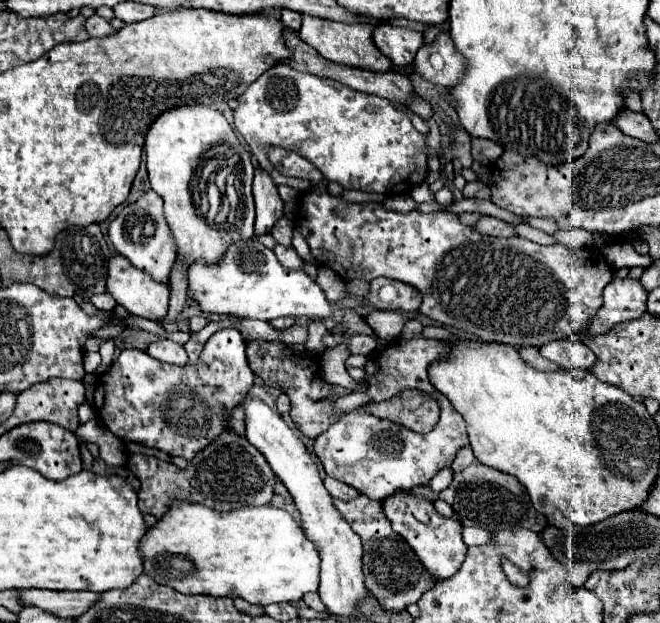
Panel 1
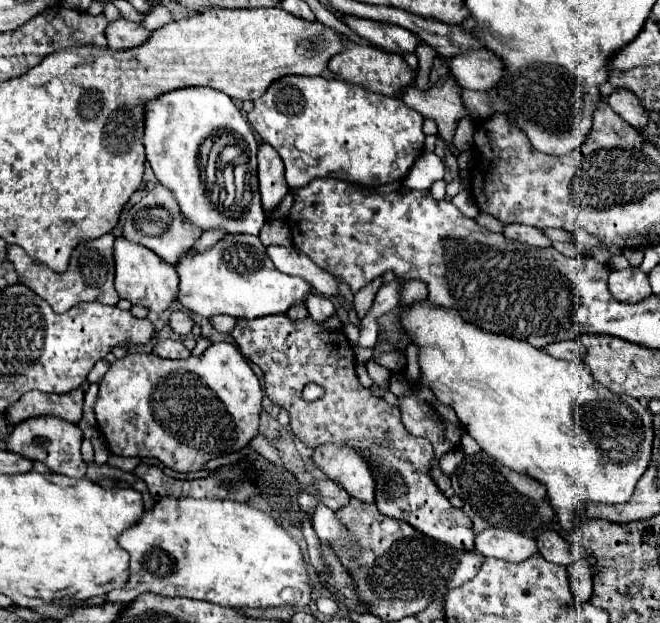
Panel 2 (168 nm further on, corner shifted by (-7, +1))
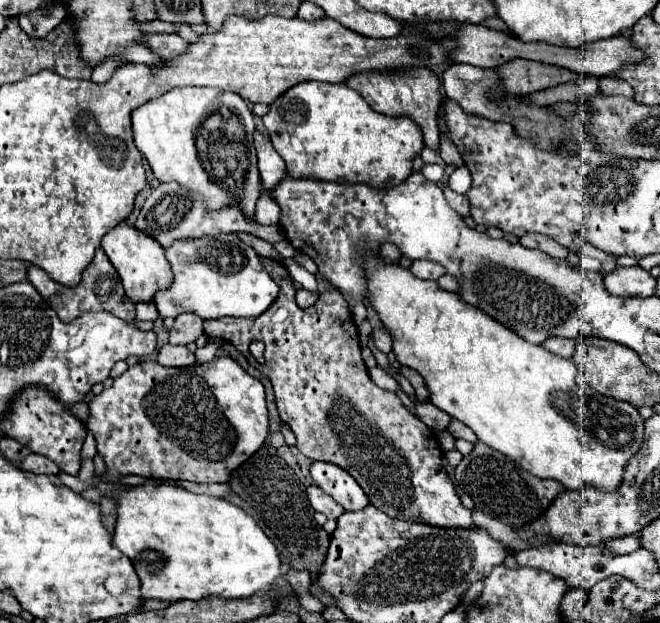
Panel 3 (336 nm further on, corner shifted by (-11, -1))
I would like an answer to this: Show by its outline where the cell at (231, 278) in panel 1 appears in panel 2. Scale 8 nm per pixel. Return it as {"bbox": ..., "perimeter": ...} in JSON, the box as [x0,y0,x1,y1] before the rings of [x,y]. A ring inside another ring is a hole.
{"bbox":[175,234,311,320],"perimeter":[[[251,234],[225,236],[205,252],[189,250],[179,258],[179,266],[175,268],[179,274],[177,302],[203,318],[227,314],[253,320],[267,314],[285,314],[295,302],[303,302],[311,290],[305,278],[279,272],[267,256],[265,246]]]}

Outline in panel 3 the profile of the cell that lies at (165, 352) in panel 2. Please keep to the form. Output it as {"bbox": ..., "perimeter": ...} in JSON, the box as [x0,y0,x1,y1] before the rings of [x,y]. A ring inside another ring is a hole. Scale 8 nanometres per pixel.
{"bbox":[157,344,195,366],"perimeter":[[[165,344],[159,350],[157,362],[161,366],[191,366],[195,364],[195,356],[187,346],[173,346],[173,344]]]}

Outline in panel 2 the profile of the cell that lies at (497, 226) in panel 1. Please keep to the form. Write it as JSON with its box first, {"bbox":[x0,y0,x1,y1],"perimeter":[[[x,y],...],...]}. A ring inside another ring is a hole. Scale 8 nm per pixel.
{"bbox":[503,224,553,248],"perimeter":[[[509,224],[503,230],[503,236],[511,238],[511,240],[519,240],[525,242],[529,246],[539,246],[539,248],[551,248],[553,242],[537,228],[533,226],[525,226],[525,224]]]}

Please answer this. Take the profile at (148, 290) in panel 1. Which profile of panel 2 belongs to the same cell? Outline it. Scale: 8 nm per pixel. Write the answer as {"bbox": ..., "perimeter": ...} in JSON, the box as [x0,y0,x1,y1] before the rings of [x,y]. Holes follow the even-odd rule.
{"bbox":[113,236,179,314],"perimeter":[[[123,236],[115,238],[113,244],[113,258],[115,258],[115,290],[121,298],[129,300],[131,304],[145,306],[147,310],[153,310],[157,314],[165,312],[177,296],[179,290],[179,276],[175,266],[163,264],[159,256],[155,256],[149,248],[143,248],[141,244],[131,244]]]}

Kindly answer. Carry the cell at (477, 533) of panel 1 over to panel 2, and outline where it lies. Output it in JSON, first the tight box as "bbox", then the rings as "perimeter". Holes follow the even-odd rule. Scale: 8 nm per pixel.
{"bbox":[475,528,537,562],"perimeter":[[[489,528],[475,538],[475,550],[507,562],[523,562],[531,554],[537,554],[537,542],[519,532]]]}

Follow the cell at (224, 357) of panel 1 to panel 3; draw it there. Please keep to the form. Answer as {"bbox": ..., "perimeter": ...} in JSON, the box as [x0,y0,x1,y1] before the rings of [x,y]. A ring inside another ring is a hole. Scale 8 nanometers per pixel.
{"bbox":[87,356,269,482],"perimeter":[[[219,356],[189,368],[165,368],[159,362],[139,362],[89,402],[87,428],[93,432],[97,452],[107,464],[109,482],[127,474],[191,482],[227,482],[233,468],[253,456],[269,434],[265,388],[229,356]]]}

